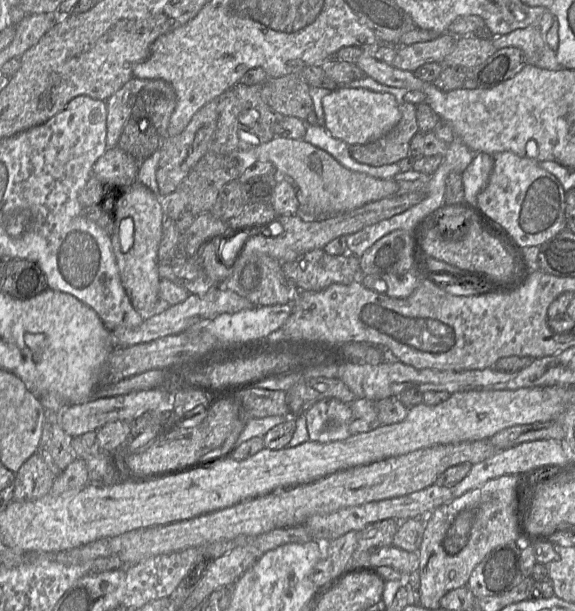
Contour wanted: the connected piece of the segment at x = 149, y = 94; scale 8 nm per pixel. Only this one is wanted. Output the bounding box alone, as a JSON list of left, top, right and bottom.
[106,78,176,148]

